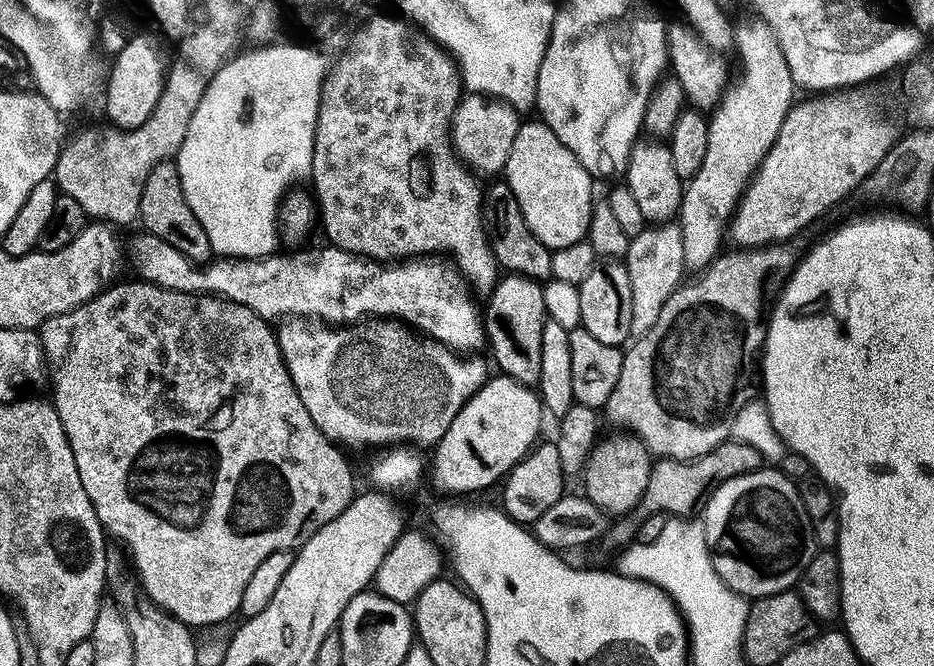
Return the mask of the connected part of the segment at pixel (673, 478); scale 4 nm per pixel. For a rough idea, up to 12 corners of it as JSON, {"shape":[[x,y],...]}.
{"shape":[[729,438],[698,460],[653,463],[645,513],[688,518],[724,480],[757,472],[757,449]]}

